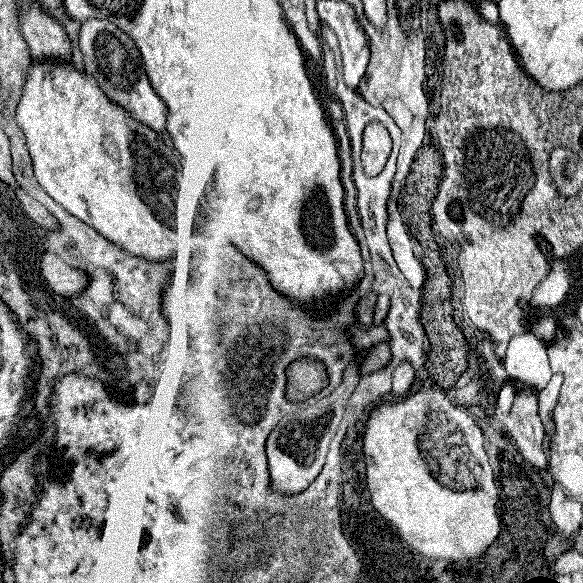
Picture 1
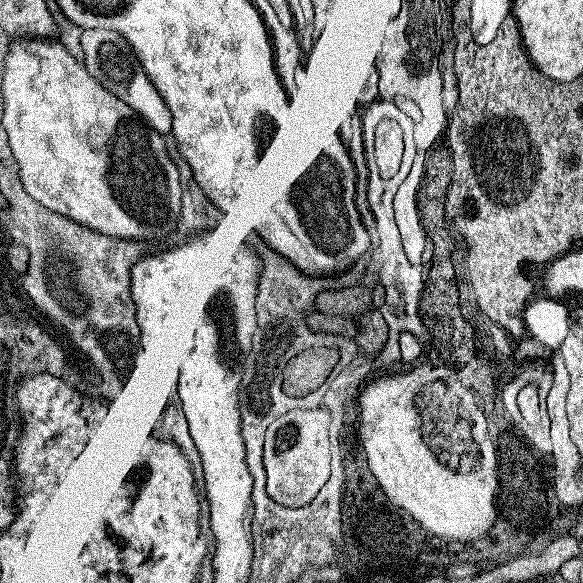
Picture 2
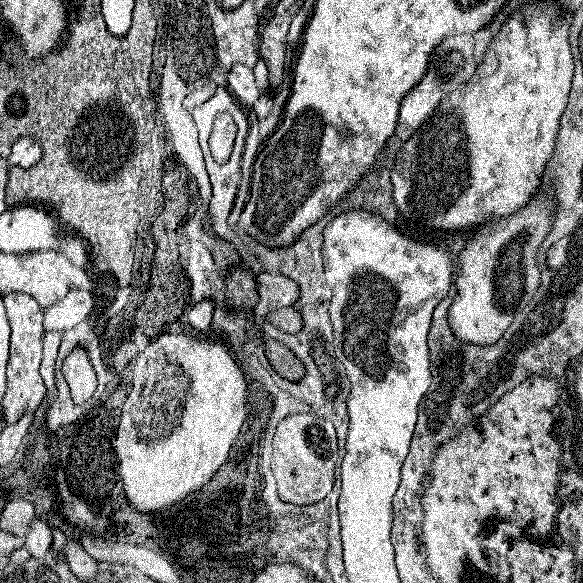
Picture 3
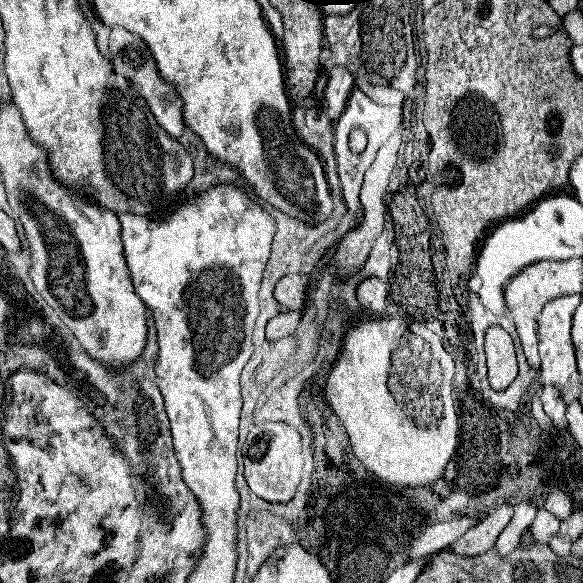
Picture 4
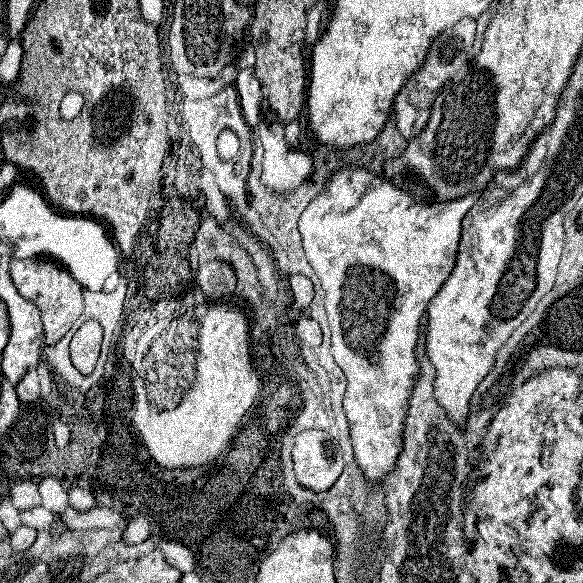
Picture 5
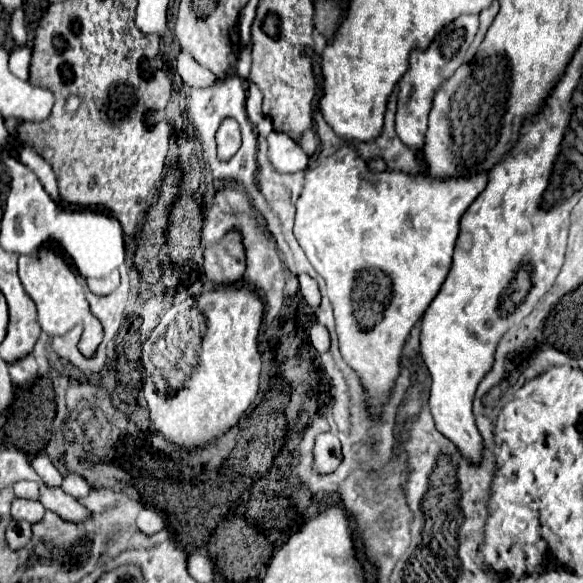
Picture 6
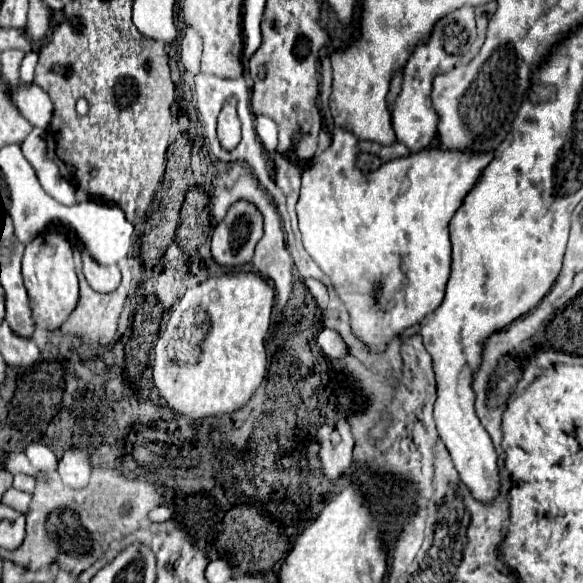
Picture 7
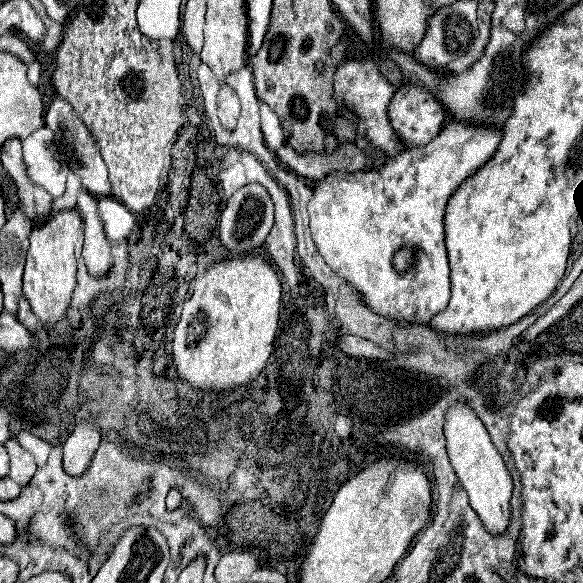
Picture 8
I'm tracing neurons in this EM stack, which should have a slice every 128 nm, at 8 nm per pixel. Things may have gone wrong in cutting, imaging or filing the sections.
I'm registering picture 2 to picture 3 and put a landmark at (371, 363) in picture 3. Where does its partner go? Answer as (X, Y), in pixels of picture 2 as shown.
(225, 370)

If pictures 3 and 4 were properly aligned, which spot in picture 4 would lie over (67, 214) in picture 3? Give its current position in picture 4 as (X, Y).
(515, 214)

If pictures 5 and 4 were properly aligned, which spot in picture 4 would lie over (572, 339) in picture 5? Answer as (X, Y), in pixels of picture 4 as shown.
(10, 339)

